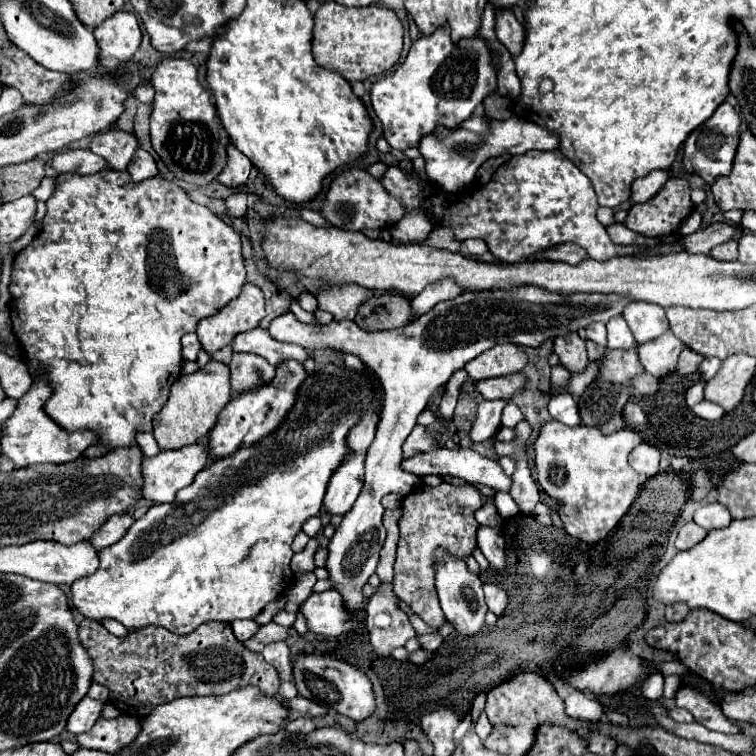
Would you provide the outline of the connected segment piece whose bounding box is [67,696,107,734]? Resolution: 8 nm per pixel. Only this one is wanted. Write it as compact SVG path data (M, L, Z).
M85 696L77 708L73 710L73 714L69 716L67 720L67 730L71 734L81 734L81 732L87 732L99 718L101 718L101 712L105 708L107 702L103 700L91 700L89 696Z

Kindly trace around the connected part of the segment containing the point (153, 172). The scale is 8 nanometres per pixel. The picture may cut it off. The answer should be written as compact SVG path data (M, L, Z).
M137 148L131 164L127 166L127 172L131 174L131 178L135 182L143 182L143 180L155 178L159 174L157 164L155 164L155 158L149 152L145 152L143 148Z

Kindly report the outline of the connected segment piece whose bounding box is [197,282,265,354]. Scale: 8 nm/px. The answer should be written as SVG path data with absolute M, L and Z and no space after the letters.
M243 284L241 294L223 306L211 318L203 318L197 326L197 336L201 346L213 354L215 350L229 346L233 336L259 326L265 318L265 298L255 284Z

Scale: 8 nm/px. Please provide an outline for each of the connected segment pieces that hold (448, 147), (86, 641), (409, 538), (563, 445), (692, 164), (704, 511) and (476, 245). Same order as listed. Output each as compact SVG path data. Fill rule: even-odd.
M473 114L473 118L481 118L481 132L469 130L463 126L453 128L453 130L437 128L433 134L423 136L419 142L419 152L425 158L425 172L429 180L433 184L439 184L439 188L447 192L461 192L469 188L471 182L477 178L477 170L489 158L497 158L503 154L521 156L529 150L555 150L559 144L553 132L529 120L521 120L515 116L509 120L491 120L479 114Z
M85 618L79 624L79 638L81 638L81 644L87 648L89 656L93 658L93 666L95 666L93 682L107 686L111 690L111 694L109 694L111 704L119 712L125 710L125 714L129 714L137 720L141 720L143 716L149 716L155 706L171 702L181 696L225 694L225 692L233 692L233 690L247 688L247 686L261 688L261 692L265 692L265 696L279 696L281 678L275 672L275 668L263 660L263 654L249 652L243 646L233 636L229 622L201 624L195 632L191 632L187 636L175 636L173 632L167 632L165 628L147 626L147 628L129 630L129 634L125 638L117 638L117 636L109 634L101 624L95 624L93 620Z
M421 484L403 498L401 502L401 518L399 518L399 556L395 560L395 582L393 590L403 604L407 604L421 620L425 620L433 628L441 628L445 624L443 610L439 606L439 596L435 592L435 548L447 548L451 556L459 556L465 560L473 556L477 548L475 532L479 530L479 522L475 520L475 512L483 506L483 496L475 486L463 484L439 484L427 486Z
M557 420L547 422L537 440L535 440L535 470L537 470L537 482L539 486L553 498L557 500L559 506L559 516L563 520L565 532L577 540L595 544L603 540L625 516L633 500L637 498L641 490L641 480L637 472L627 464L629 452L641 442L641 436L629 428L613 432L609 436L601 434L597 428L587 428L587 426L575 426L569 428Z
M723 102L713 112L713 116L699 128L695 128L695 132L691 132L691 136L685 140L685 156L683 156L685 170L699 174L707 184L713 184L715 176L727 176L731 172L733 156L739 144L739 124L741 118L737 116L735 108L729 102Z
M711 502L711 504L703 504L695 510L693 520L703 526L705 530L715 530L715 528L725 528L731 524L731 514L727 512L727 508L719 502Z
M477 238L465 240L465 242L463 242L463 250L465 250L467 254L471 254L471 256L483 256L483 254L489 252L487 244L485 244L483 240L477 240Z

